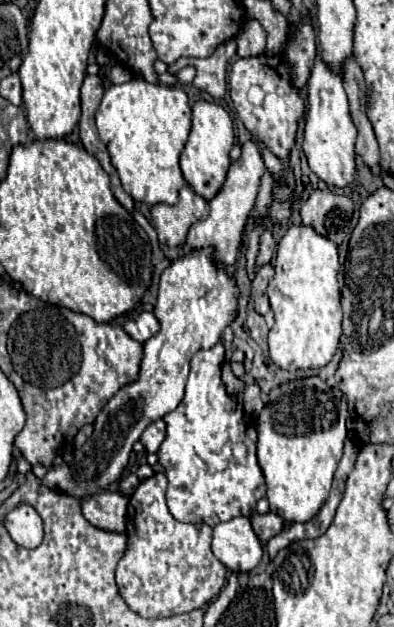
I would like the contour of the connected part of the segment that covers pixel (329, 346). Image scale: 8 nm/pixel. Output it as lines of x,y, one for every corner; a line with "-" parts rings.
290,227
278,243
276,275
268,285
274,327
268,333
270,359
286,371
320,369
330,363
342,335
342,305
338,287
338,249
312,227

